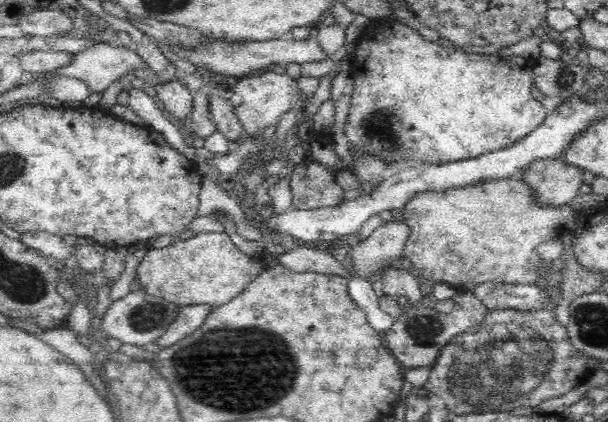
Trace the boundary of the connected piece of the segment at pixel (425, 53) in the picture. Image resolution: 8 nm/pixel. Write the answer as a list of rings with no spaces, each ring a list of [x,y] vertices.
[[[392,16],[371,19],[354,54],[355,82],[343,130],[352,151],[374,155],[386,164],[402,159],[442,164],[506,149],[540,127],[547,116],[542,102],[530,92],[538,63],[534,58],[467,53],[447,42],[426,40]]]

